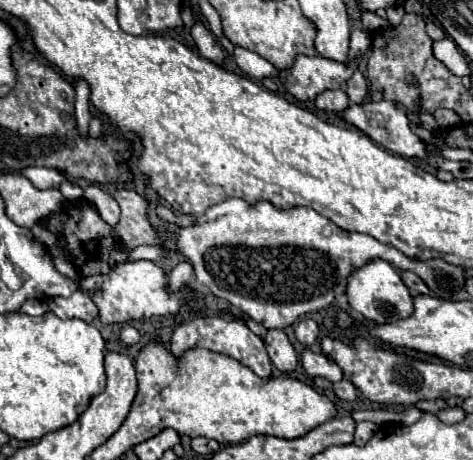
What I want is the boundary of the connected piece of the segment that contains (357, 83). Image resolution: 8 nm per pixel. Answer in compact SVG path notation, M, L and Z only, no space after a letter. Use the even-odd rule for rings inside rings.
M356 70L354 76L346 82L346 94L348 94L348 98L350 98L352 102L356 102L356 104L360 104L360 102L364 100L364 96L368 94L368 82L366 82L366 78L362 76L360 70Z

